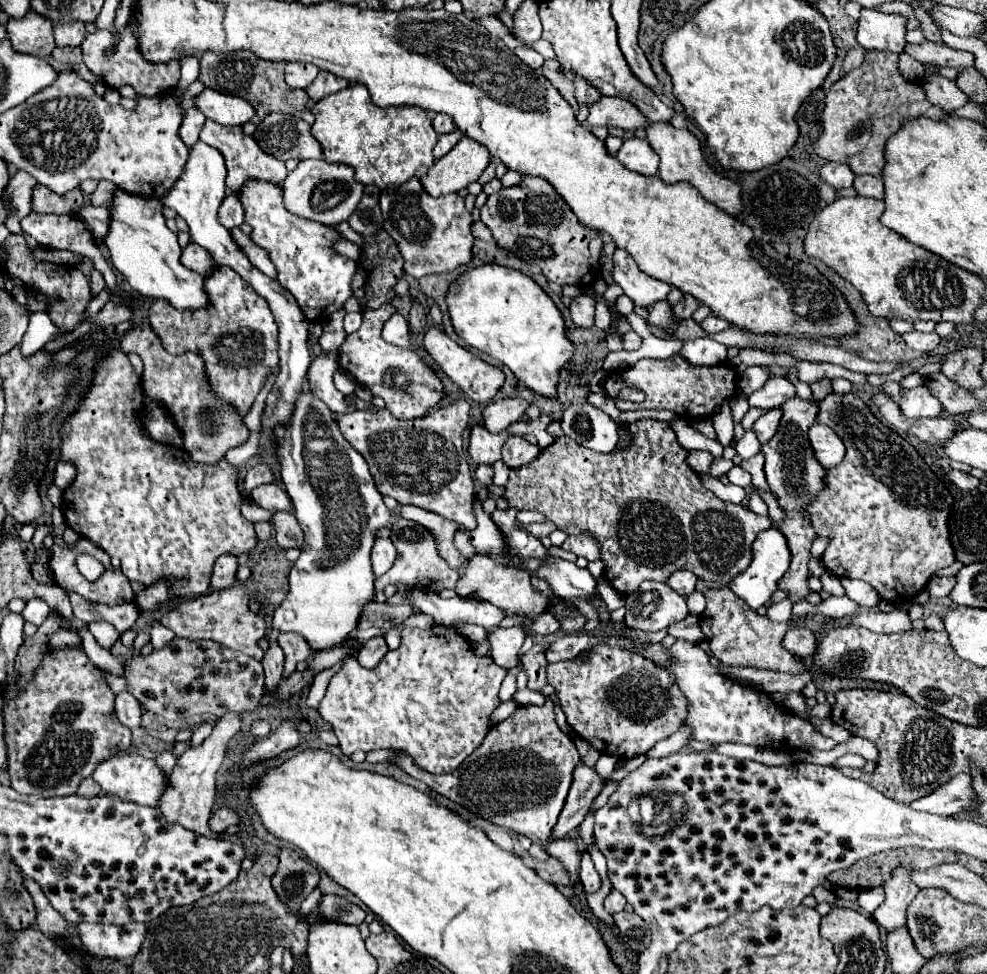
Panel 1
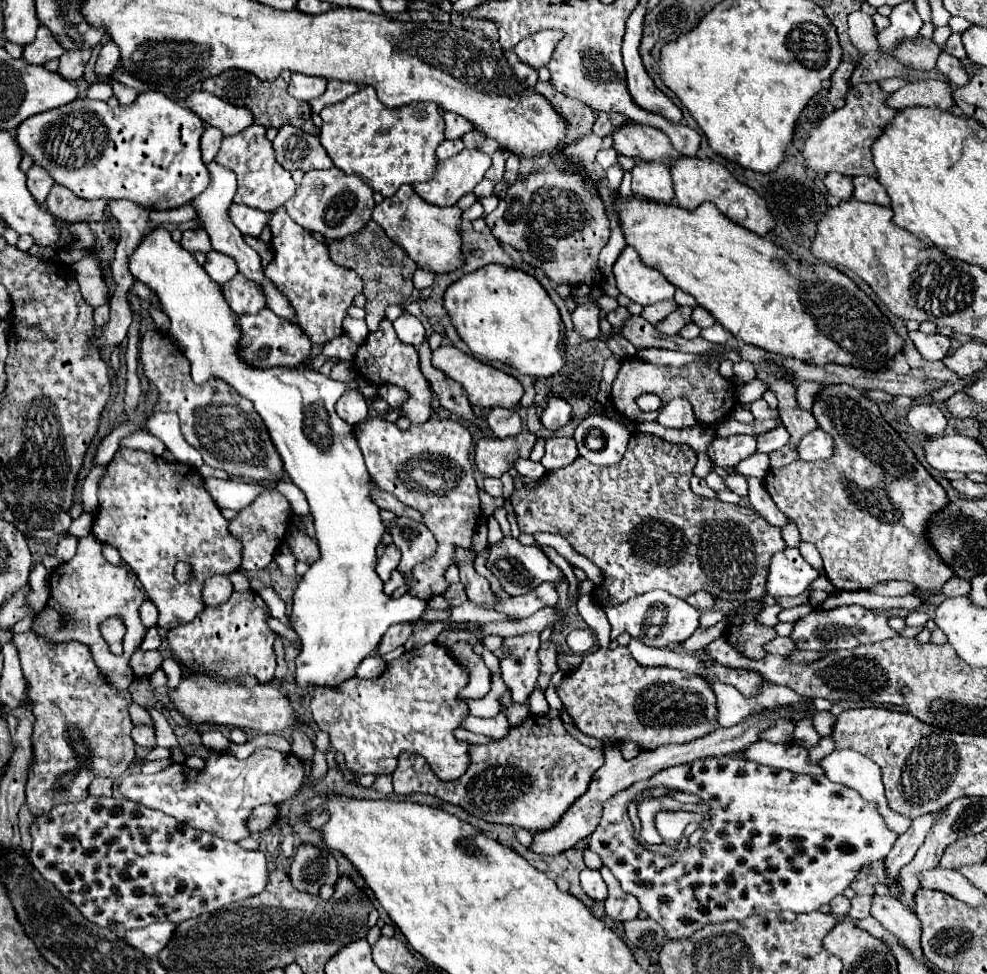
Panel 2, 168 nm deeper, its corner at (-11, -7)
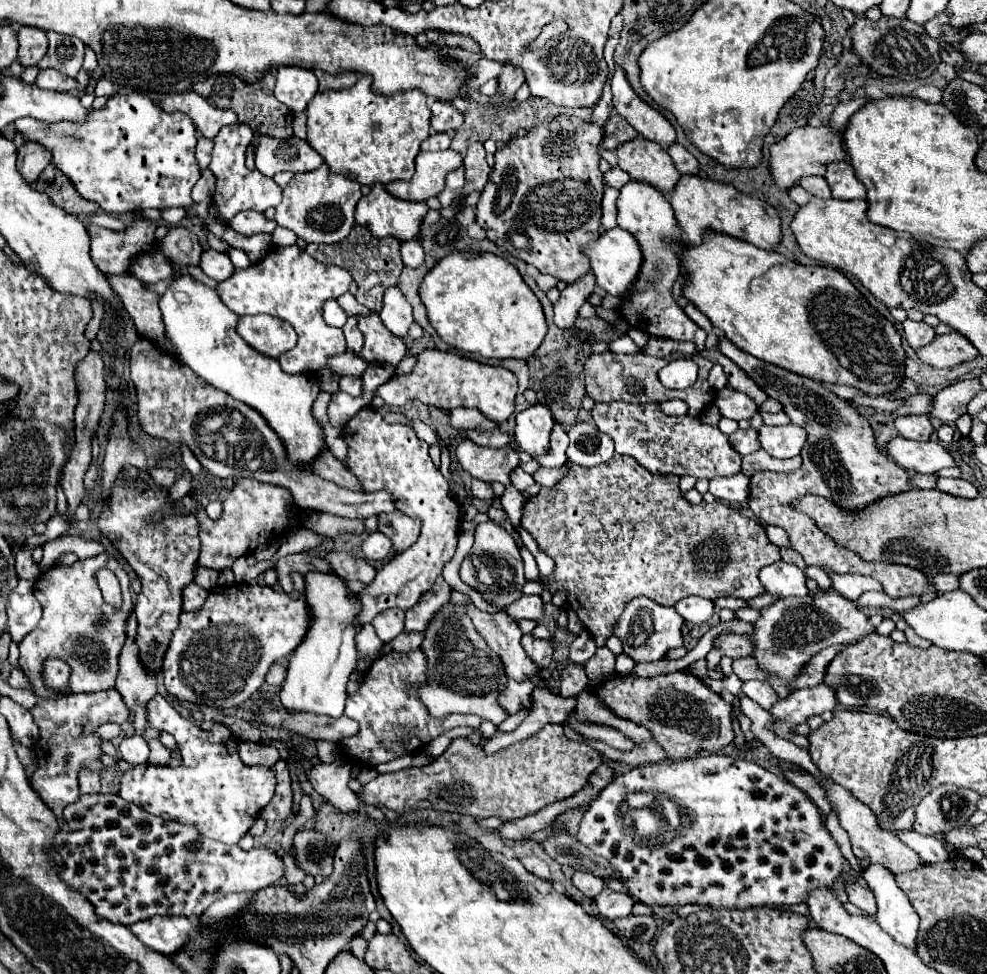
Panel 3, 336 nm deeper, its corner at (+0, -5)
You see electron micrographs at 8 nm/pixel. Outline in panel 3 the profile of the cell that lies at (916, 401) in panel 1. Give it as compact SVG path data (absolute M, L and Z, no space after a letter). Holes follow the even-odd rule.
M918 415L918 417L898 417L896 419L896 429L898 435L904 439L912 441L928 441L932 435L932 423L928 415Z

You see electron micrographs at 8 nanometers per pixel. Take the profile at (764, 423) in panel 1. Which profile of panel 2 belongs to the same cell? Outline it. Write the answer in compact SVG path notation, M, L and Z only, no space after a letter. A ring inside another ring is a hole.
M777 425L773 431L757 435L757 451L771 453L781 449L789 441L789 431L783 425Z

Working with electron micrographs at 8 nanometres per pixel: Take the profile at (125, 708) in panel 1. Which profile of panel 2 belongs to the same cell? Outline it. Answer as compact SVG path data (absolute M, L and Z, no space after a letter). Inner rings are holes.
M135 725L131 737L141 747L155 747L155 731L149 725Z

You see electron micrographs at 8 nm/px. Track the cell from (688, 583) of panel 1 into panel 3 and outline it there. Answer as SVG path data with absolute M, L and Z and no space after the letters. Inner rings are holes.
M686 597L674 605L674 609L684 617L684 621L700 625L712 617L712 601L704 597Z

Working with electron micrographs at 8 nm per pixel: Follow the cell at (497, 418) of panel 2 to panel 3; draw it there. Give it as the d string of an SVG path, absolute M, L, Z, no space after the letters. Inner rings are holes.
M458 407L450 411L450 425L462 433L468 429L480 429L480 431L492 431L498 425L494 425L492 421L488 421L482 413L478 413L478 409L466 409L466 407Z

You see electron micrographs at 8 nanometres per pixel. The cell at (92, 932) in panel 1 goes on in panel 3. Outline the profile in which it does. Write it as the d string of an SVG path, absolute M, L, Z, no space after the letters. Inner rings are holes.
M156 915L130 925L130 929L146 947L172 955L186 947L192 923L180 915Z

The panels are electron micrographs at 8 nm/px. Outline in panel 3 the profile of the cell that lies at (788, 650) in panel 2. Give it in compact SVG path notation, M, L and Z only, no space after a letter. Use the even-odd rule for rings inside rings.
M736 633L734 635L722 635L722 637L714 639L712 649L706 655L706 661L708 661L710 669L716 669L724 655L728 655L732 659L734 657L748 657L748 655L752 655L752 651L754 651L754 645L750 645L746 635L736 635Z

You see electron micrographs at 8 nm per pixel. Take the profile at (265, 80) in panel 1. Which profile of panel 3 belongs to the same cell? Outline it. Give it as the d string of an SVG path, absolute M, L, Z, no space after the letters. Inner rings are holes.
M210 75L206 81L196 83L192 89L194 93L202 95L212 107L216 109L232 109L238 115L238 123L250 125L252 131L260 135L270 135L276 139L288 139L292 137L292 113L276 101L274 97L274 77L262 77L256 83L244 83L236 75Z

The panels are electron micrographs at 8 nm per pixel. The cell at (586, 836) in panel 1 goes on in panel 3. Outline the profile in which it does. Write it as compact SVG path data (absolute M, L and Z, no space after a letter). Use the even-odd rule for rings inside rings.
M608 887L596 897L596 907L598 907L600 915L606 919L612 919L612 921L630 915L632 905L634 905L634 901L628 893L616 893Z

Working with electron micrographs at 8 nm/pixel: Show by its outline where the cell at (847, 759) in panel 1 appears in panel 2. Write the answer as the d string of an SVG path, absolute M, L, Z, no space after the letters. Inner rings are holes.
M757 741L747 747L747 751L741 751L739 757L761 763L761 765L771 765L779 769L789 769L793 773L811 773L811 775L823 775L821 765L809 765L807 763L807 749L795 743L767 743L767 741Z

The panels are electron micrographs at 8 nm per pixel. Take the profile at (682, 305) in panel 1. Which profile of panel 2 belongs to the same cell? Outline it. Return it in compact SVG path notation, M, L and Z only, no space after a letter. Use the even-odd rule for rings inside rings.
M677 307L669 317L665 317L661 323L657 323L657 329L661 333L677 335L687 323L691 323L691 313L695 307Z

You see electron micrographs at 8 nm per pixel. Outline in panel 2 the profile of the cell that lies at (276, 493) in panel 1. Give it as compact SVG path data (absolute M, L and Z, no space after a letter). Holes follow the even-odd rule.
M265 491L265 495L257 497L249 507L239 511L239 515L231 521L229 529L233 531L233 535L237 535L243 541L243 547L245 547L241 569L255 571L255 569L267 567L273 561L287 533L289 517L291 517L291 505L279 491Z

